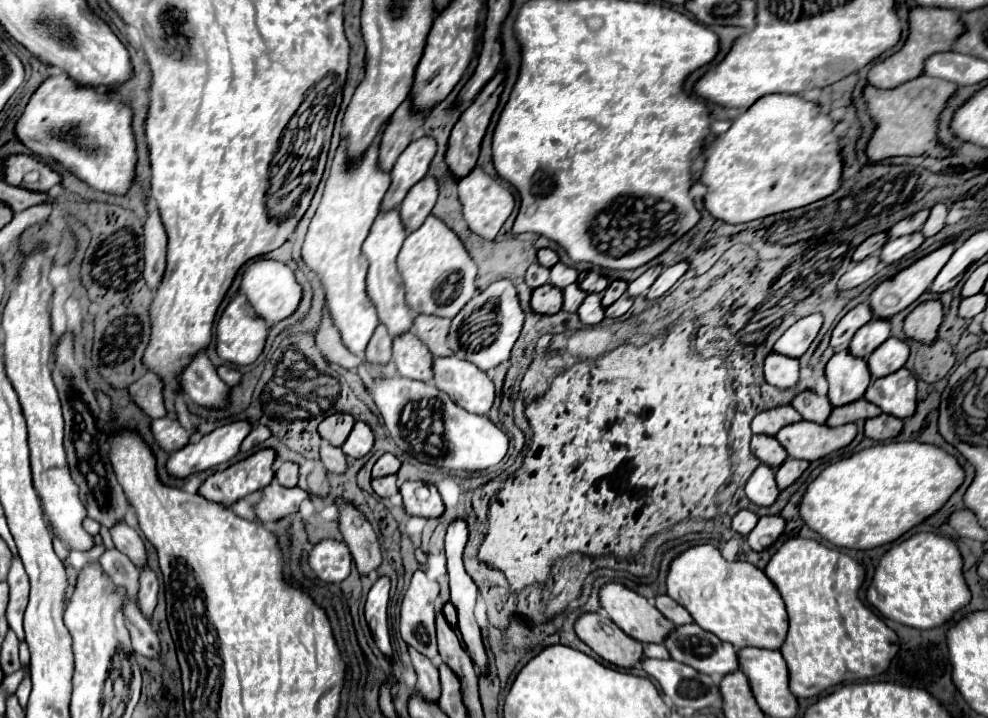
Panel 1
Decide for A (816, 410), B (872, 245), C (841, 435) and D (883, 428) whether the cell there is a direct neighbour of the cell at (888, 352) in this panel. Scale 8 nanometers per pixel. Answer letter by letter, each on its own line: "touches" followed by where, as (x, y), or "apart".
A: apart
B: apart
C: apart
D: apart

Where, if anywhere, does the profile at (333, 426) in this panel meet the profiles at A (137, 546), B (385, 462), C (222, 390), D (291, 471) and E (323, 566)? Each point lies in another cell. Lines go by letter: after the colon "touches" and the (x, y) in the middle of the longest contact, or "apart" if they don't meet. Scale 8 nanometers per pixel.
A: apart
B: apart
C: apart
D: apart
E: apart

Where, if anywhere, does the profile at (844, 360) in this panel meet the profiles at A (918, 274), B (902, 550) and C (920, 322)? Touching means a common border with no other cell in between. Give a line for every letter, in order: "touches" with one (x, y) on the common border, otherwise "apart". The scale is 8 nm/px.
A: apart
B: apart
C: apart

